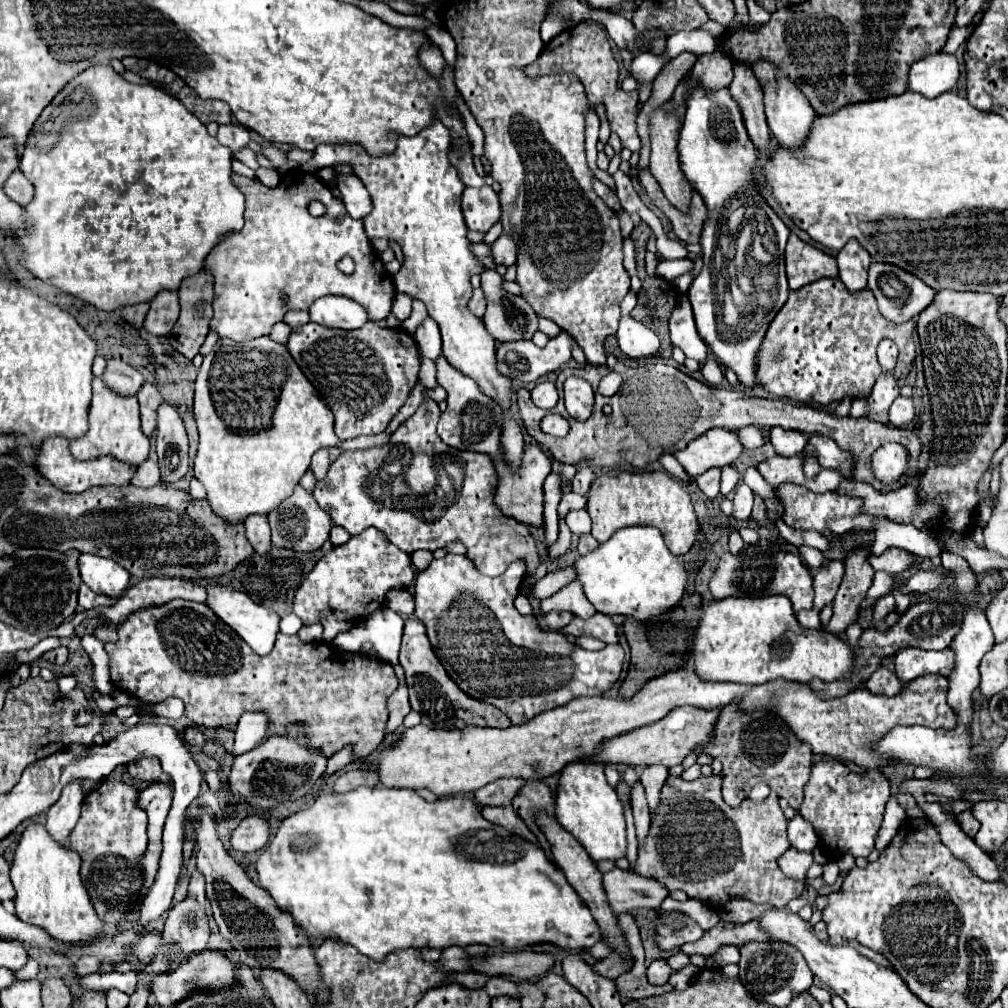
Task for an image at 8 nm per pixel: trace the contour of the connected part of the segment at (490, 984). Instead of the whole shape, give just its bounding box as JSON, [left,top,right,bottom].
[484,977,520,999]

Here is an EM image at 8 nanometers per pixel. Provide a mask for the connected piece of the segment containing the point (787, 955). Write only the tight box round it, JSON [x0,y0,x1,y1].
[740,941,814,1007]

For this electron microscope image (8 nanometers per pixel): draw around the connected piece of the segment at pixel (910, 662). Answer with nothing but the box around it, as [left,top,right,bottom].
[894,647,956,685]

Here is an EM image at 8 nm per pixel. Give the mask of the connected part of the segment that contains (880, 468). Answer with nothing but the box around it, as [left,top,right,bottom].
[872,443,906,483]

